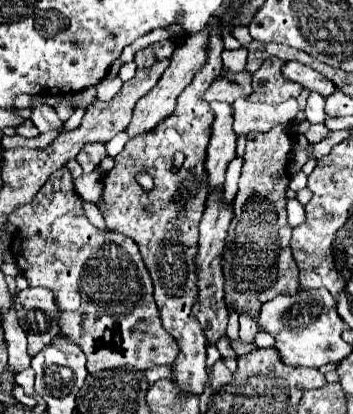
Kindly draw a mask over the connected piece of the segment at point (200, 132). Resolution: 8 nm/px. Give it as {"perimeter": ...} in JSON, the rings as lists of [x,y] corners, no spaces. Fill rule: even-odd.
{"perimeter":[[[218,16],[210,18],[210,40],[208,56],[204,66],[194,74],[192,84],[188,84],[178,96],[178,106],[168,120],[158,124],[152,132],[128,140],[124,150],[114,158],[116,166],[102,178],[102,202],[98,204],[108,230],[116,230],[130,236],[142,254],[142,260],[154,280],[154,300],[160,312],[162,326],[178,342],[180,354],[172,364],[172,382],[178,386],[180,396],[200,396],[208,382],[206,374],[206,338],[192,314],[192,306],[198,294],[196,288],[196,240],[198,224],[206,206],[206,176],[204,176],[204,148],[210,140],[210,126],[214,122],[214,112],[204,100],[204,92],[218,78],[222,70],[222,36],[218,28]],[[182,150],[186,160],[178,174],[174,174],[172,160],[174,152]],[[148,172],[154,178],[154,190],[146,194],[138,182],[136,174]]]}

